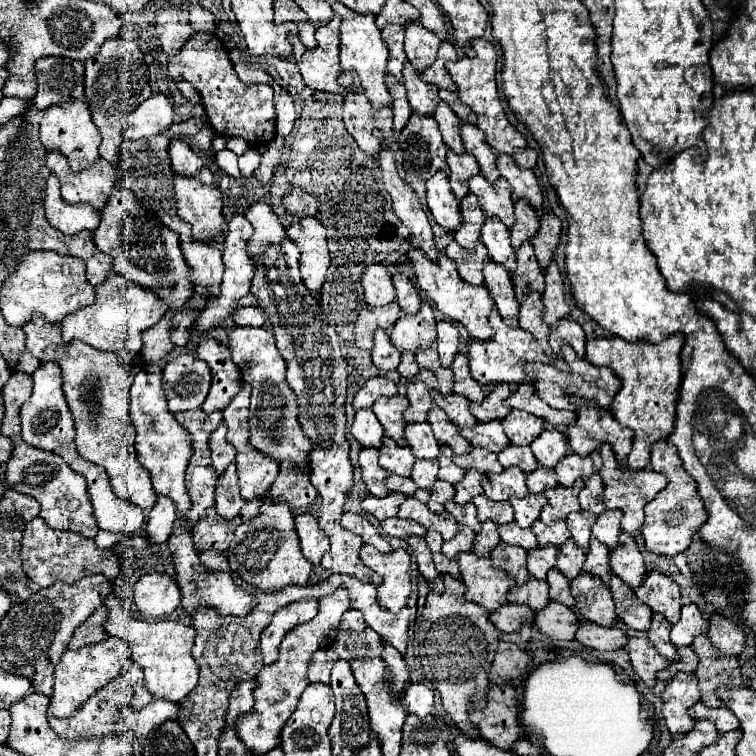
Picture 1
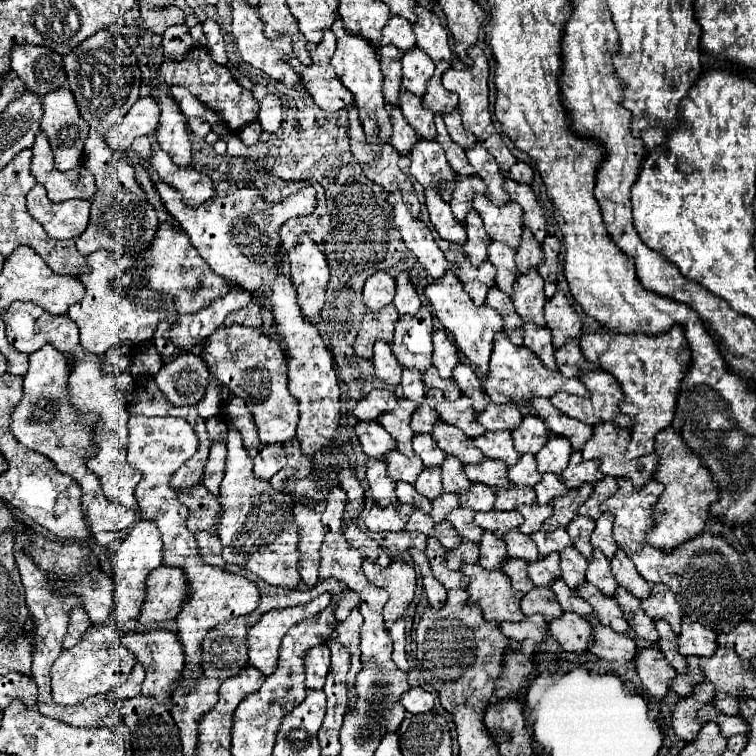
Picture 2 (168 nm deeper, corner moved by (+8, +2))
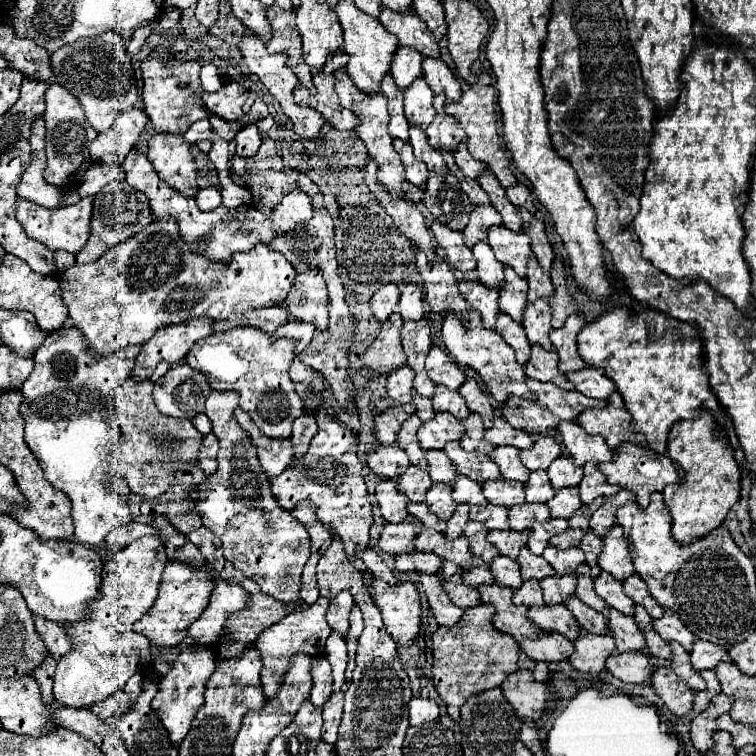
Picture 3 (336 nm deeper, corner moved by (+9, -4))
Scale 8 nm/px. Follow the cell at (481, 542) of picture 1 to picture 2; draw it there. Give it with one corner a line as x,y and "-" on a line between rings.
484,531
480,539
480,565
484,569
500,569
502,561
506,559
506,545
504,539
494,537
492,531

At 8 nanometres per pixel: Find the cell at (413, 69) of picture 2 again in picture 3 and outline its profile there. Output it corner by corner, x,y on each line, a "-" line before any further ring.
421,79
405,91
405,117
409,125
427,129
429,123
435,119
435,109
433,109
433,93
429,91
429,85

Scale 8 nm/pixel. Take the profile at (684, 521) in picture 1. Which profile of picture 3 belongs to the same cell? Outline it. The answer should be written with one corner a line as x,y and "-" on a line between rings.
699,411
693,419
677,421
669,433
667,455
687,473
683,483
669,485
663,491
665,505
671,509
673,517
671,533
681,545
689,545
719,527
741,493
741,469
737,471
735,449
731,447
725,431
717,431
717,427
713,427
713,421
715,419
709,411

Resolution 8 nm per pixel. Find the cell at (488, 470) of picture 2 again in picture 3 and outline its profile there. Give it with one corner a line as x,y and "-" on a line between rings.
499,479
493,483
483,483
483,493
489,503
513,507
517,503
525,503
525,491
523,483
513,483
507,479

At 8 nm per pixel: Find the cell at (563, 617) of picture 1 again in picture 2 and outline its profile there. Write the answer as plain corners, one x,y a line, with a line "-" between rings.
562,613
560,617
548,621
548,633
560,643
564,651
584,653
588,649
592,627
576,613

